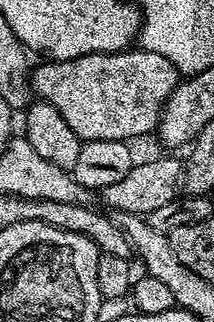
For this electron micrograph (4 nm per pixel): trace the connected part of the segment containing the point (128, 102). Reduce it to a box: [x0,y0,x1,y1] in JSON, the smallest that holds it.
[29,47,181,142]

